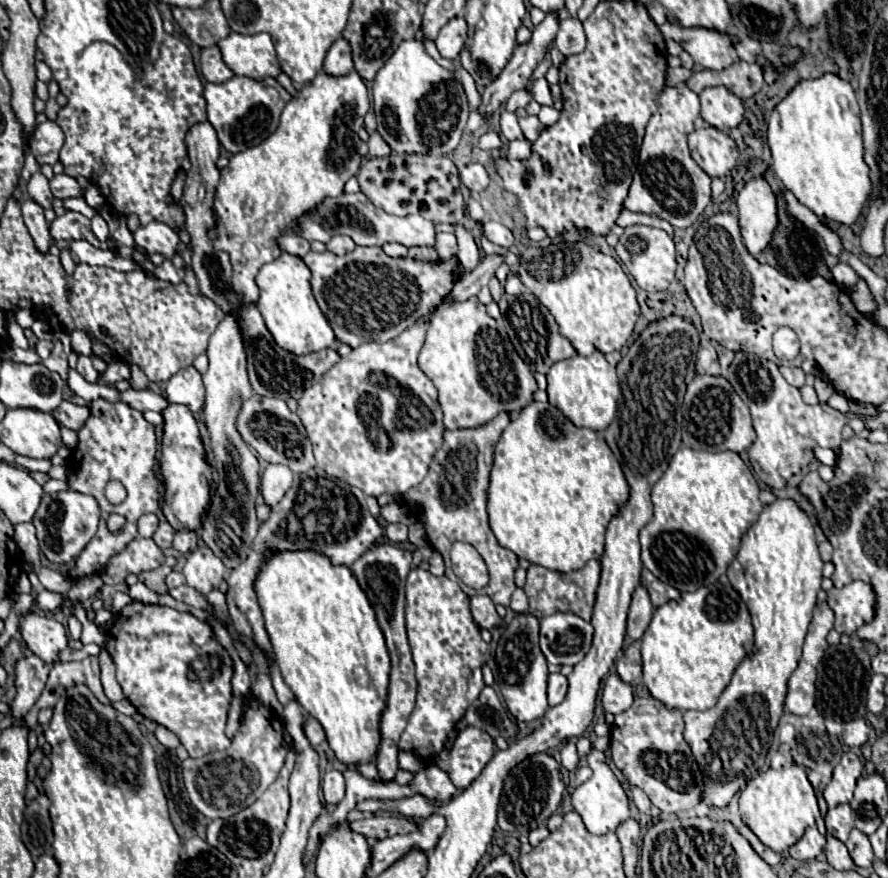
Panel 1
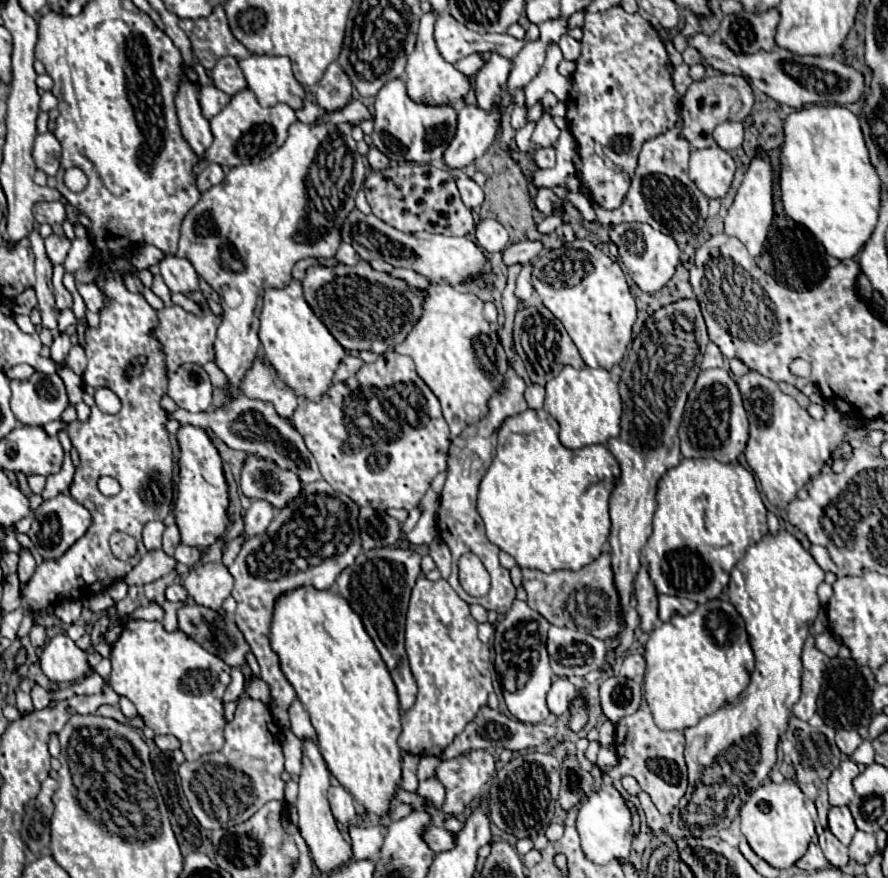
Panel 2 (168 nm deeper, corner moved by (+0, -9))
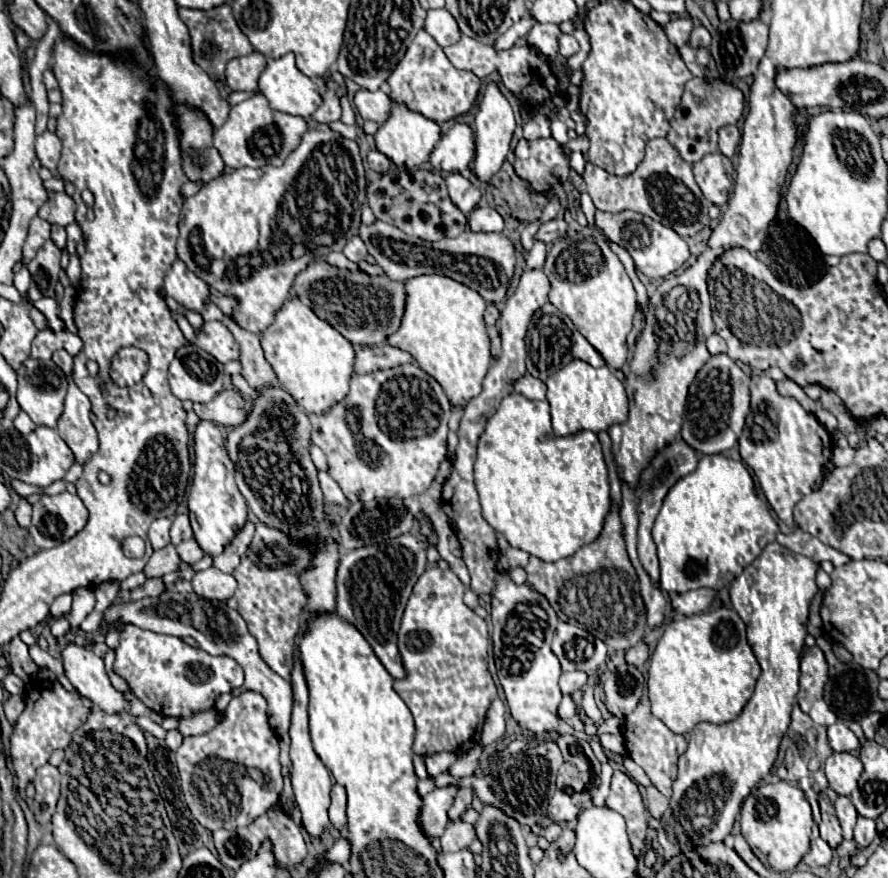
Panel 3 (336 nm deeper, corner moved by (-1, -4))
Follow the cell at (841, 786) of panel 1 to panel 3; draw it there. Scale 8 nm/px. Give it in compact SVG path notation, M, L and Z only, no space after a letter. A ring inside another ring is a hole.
M833 753L825 763L825 773L831 789L837 795L849 797L863 773L863 763L853 753Z

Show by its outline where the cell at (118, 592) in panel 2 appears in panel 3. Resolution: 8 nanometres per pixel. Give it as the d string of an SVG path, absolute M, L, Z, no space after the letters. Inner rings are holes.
M143 572L135 573L120 582L120 590L132 590L143 585L145 581L146 577Z

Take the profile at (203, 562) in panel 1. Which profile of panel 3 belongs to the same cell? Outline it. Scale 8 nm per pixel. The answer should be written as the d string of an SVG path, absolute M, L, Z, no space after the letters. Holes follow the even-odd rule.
M209 567L203 571L197 571L191 579L193 591L199 597L205 599L217 599L217 601L225 601L229 597L233 597L235 589L237 589L237 581L233 575L219 571L217 567Z

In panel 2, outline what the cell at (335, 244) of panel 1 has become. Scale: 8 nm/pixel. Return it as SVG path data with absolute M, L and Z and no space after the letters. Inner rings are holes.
M342 244L340 250L338 250L338 254L336 254L336 258L338 258L342 264L348 264L348 266L354 266L354 264L360 262L358 252L356 252L350 244Z

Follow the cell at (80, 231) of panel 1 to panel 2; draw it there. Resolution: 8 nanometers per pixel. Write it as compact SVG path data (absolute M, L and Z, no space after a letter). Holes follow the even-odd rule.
M52 234L44 240L44 244L46 244L46 256L52 264L62 264L66 260L66 254L70 250L70 240L66 236L60 238L60 236Z

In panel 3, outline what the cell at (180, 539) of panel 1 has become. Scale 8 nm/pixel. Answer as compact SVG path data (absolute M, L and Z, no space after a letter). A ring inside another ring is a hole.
M187 539L187 541L179 543L179 545L177 545L177 553L179 553L179 557L181 557L185 563L189 563L189 565L197 563L197 561L205 555L203 549L199 547L199 543L197 543L195 539Z

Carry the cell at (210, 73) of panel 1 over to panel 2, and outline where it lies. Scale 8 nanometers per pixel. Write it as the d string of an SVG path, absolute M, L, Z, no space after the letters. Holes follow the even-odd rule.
M224 56L222 60L218 60L218 64L212 70L212 80L218 90L222 90L230 96L242 92L248 86L246 78L238 66L238 60L232 56Z

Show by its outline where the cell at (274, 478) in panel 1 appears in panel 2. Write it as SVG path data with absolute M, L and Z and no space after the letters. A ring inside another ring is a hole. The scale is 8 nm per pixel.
M264 500L252 502L252 506L244 514L242 538L250 540L256 534L264 534L268 524L272 522L272 518L274 518L274 508L270 508L270 504L266 504Z

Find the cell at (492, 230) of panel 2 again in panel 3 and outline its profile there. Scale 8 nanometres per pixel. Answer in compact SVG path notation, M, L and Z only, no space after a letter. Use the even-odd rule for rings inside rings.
M477 207L469 215L469 227L471 231L481 231L481 233L501 233L503 217L491 207Z

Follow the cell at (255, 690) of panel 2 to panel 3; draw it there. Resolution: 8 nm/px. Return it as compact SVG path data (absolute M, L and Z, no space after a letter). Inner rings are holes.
M165 591L155 599L141 599L141 601L129 601L127 605L111 605L105 611L103 623L107 625L127 625L133 623L141 629L149 629L155 633L167 633L167 635L177 635L177 637L193 637L197 645L207 651L209 655L227 655L235 659L243 671L245 671L245 683L243 687L247 691L259 691L269 705L269 723L277 733L283 727L289 727L291 721L291 709L293 709L293 691L291 683L281 679L275 671L267 667L267 663L261 659L257 651L257 641L251 637L247 631L247 625L243 617L229 609L223 601L209 601L203 599L195 593L181 595L173 591Z

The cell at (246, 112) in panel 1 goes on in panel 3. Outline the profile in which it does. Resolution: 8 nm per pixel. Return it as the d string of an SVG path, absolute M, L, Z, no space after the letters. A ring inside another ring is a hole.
M255 93L243 103L231 107L223 127L213 133L213 147L221 153L225 167L231 169L281 165L285 157L299 145L299 139L305 131L307 131L307 123L301 117L271 109L265 95Z

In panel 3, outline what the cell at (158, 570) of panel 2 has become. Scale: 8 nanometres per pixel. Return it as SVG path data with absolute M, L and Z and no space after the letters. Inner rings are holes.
M167 545L167 547L163 547L151 555L143 573L145 573L145 577L163 577L167 573L177 571L179 563L181 563L181 559L179 559L175 547Z

